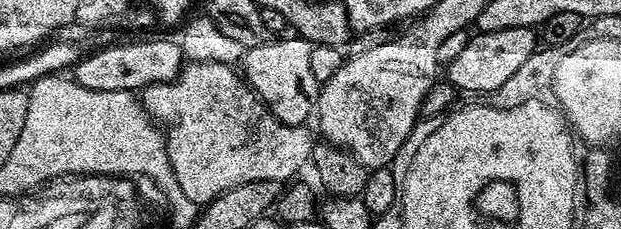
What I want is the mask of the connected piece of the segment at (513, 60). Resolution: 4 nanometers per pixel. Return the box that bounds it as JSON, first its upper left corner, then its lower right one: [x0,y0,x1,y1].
[446,27,537,93]

